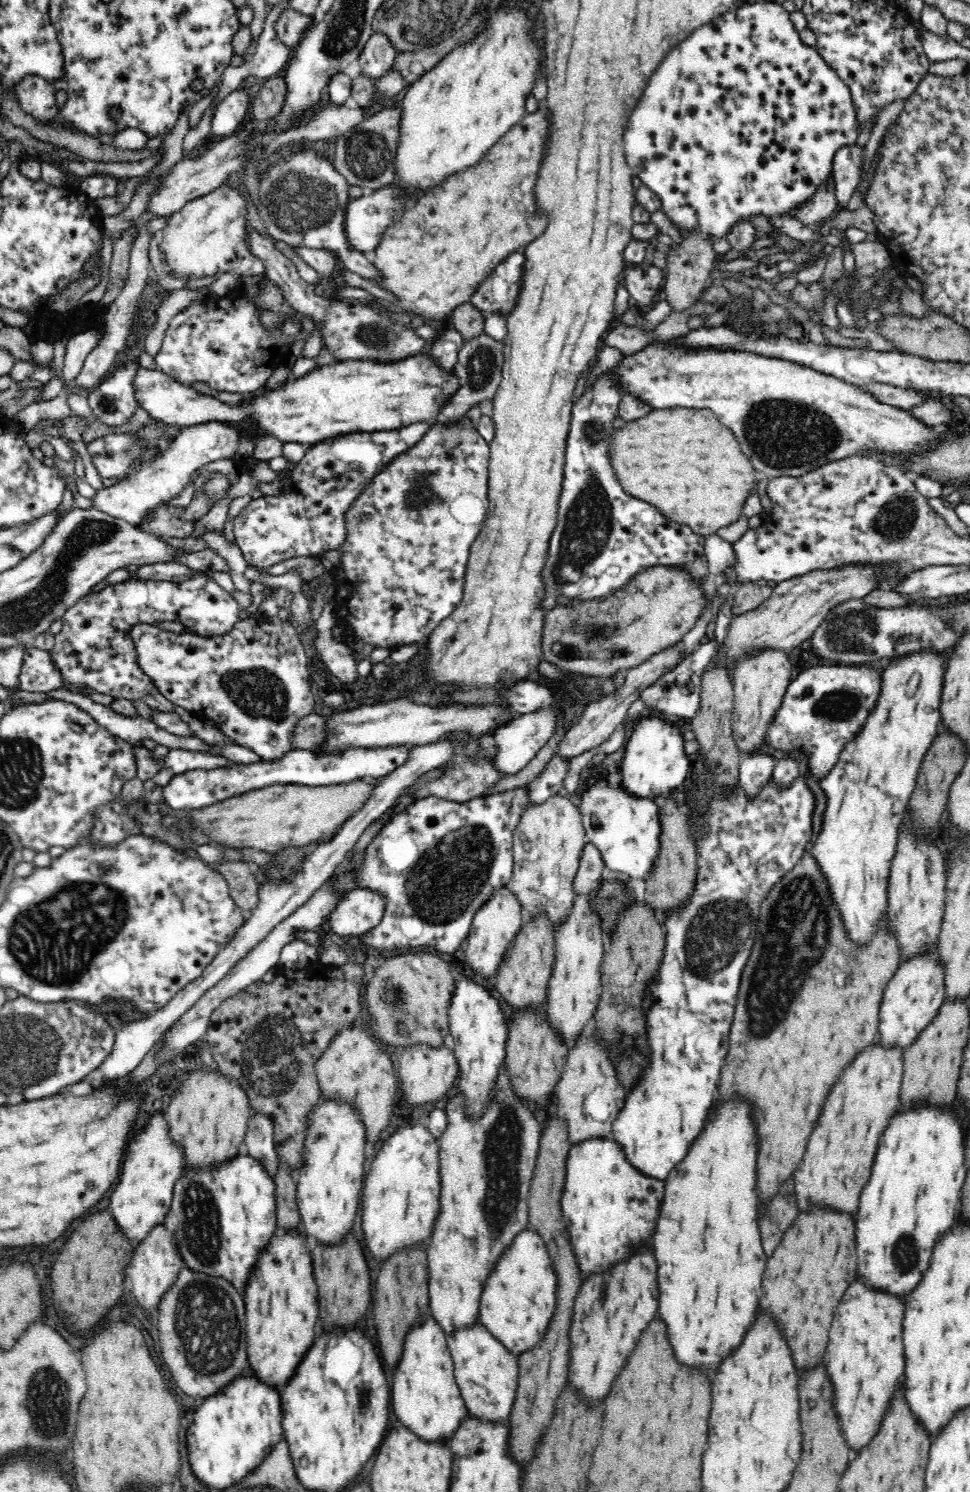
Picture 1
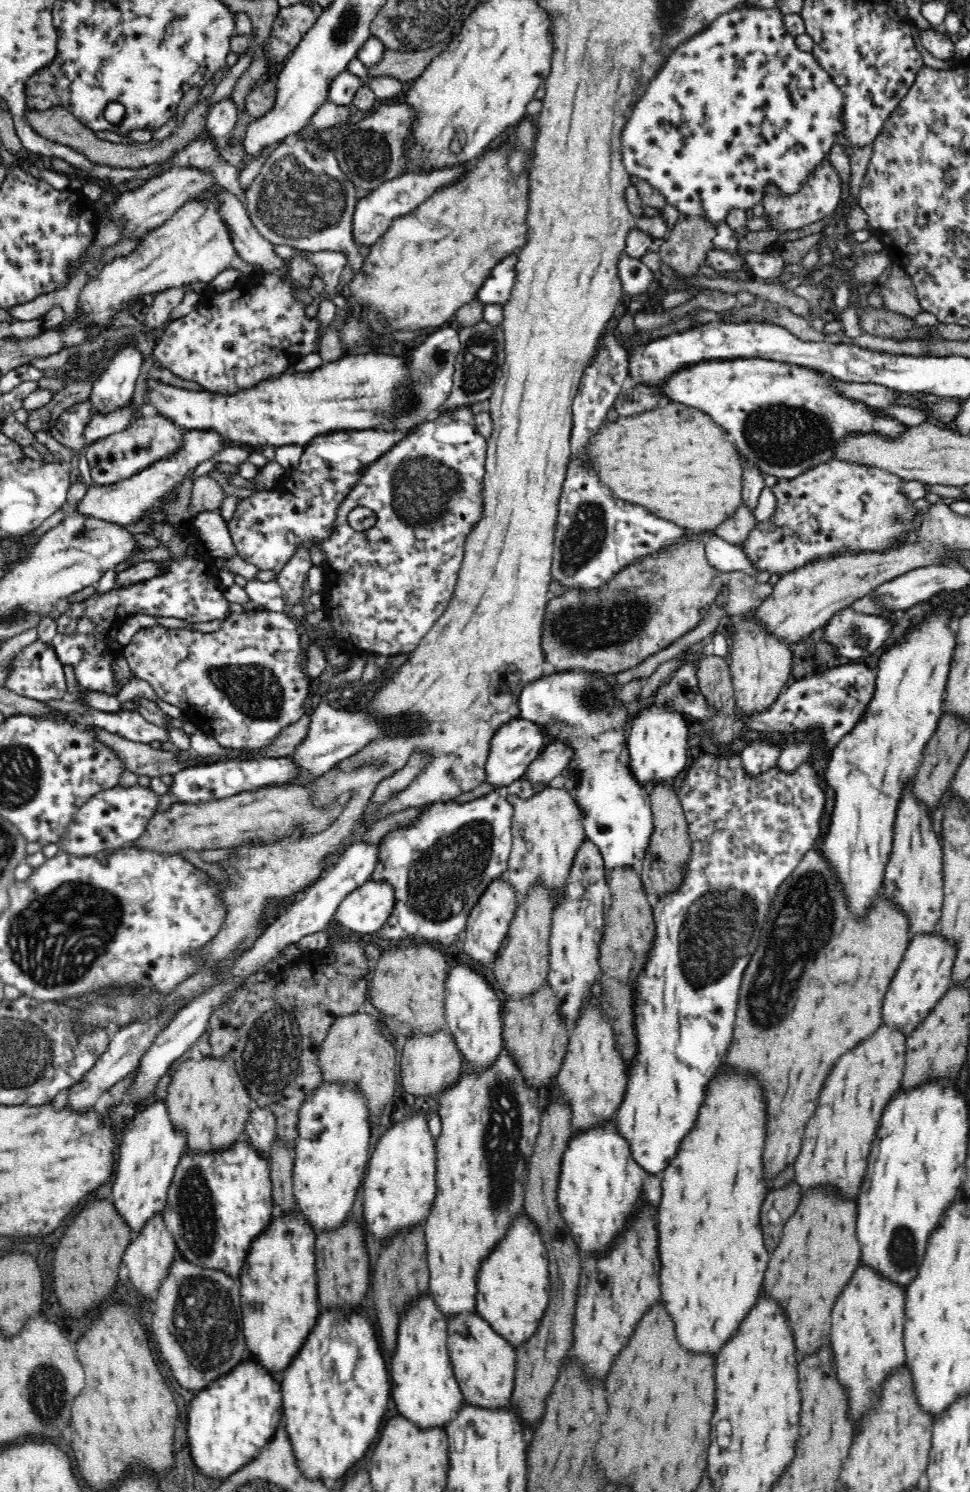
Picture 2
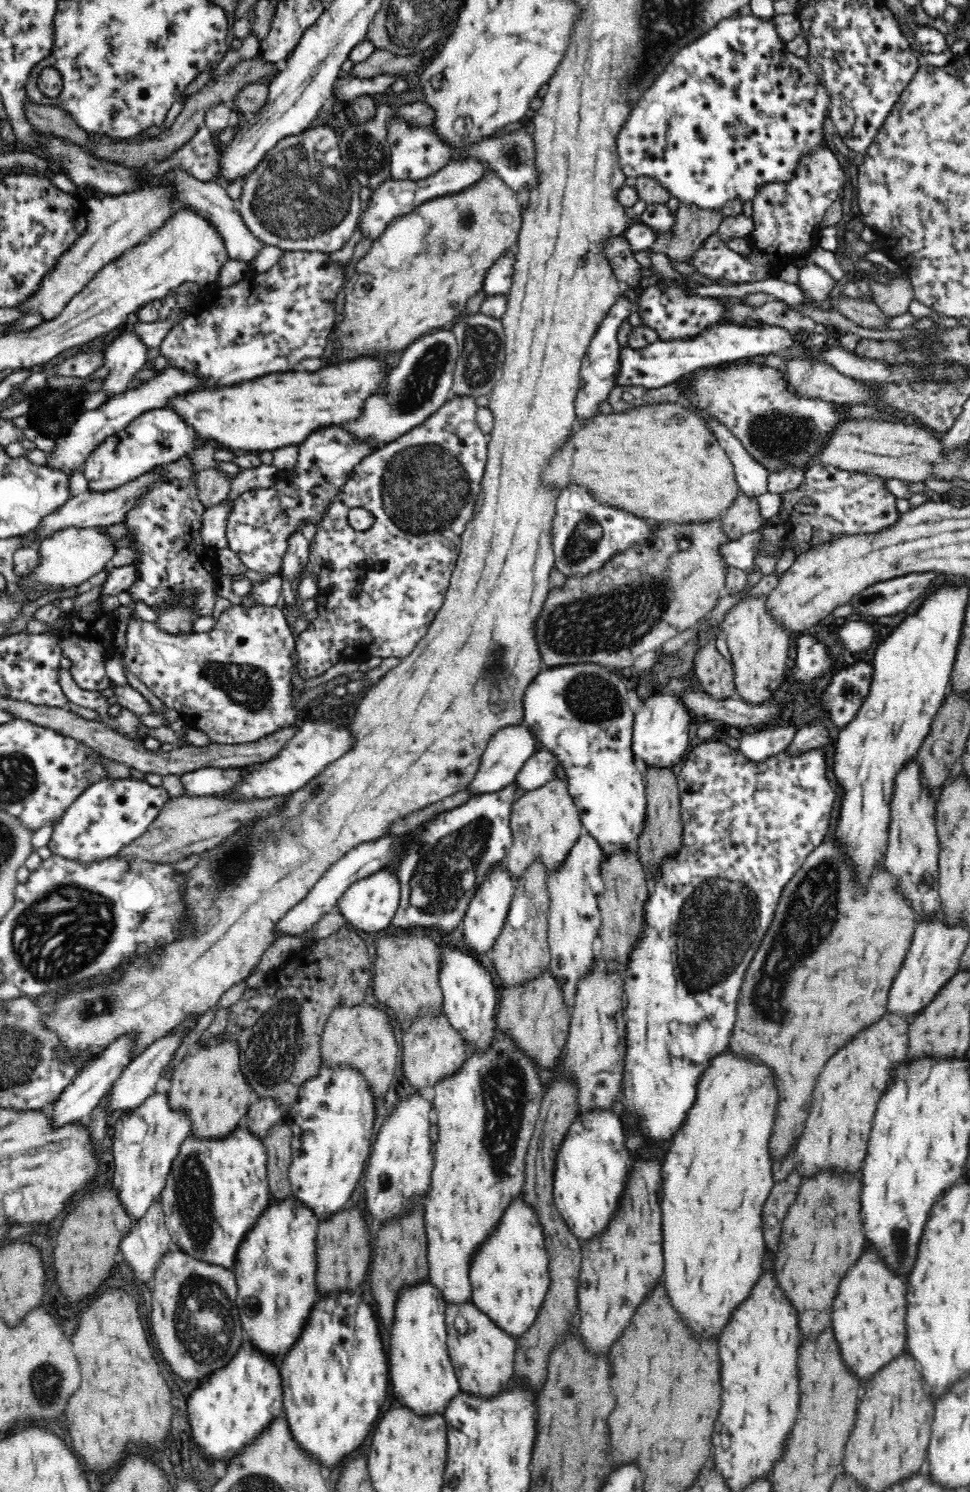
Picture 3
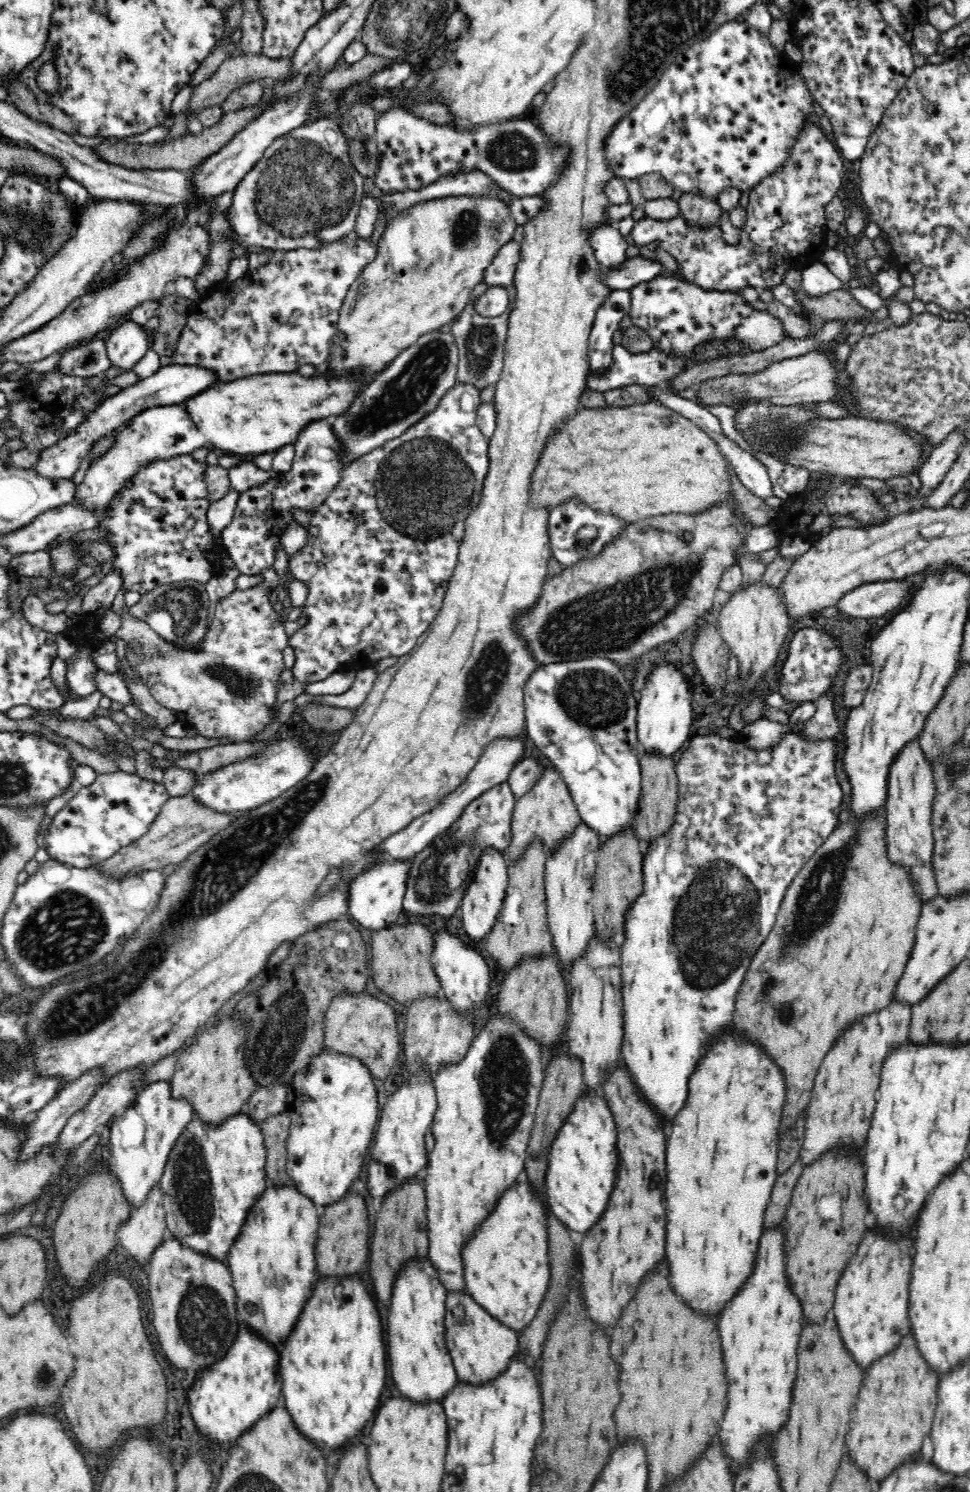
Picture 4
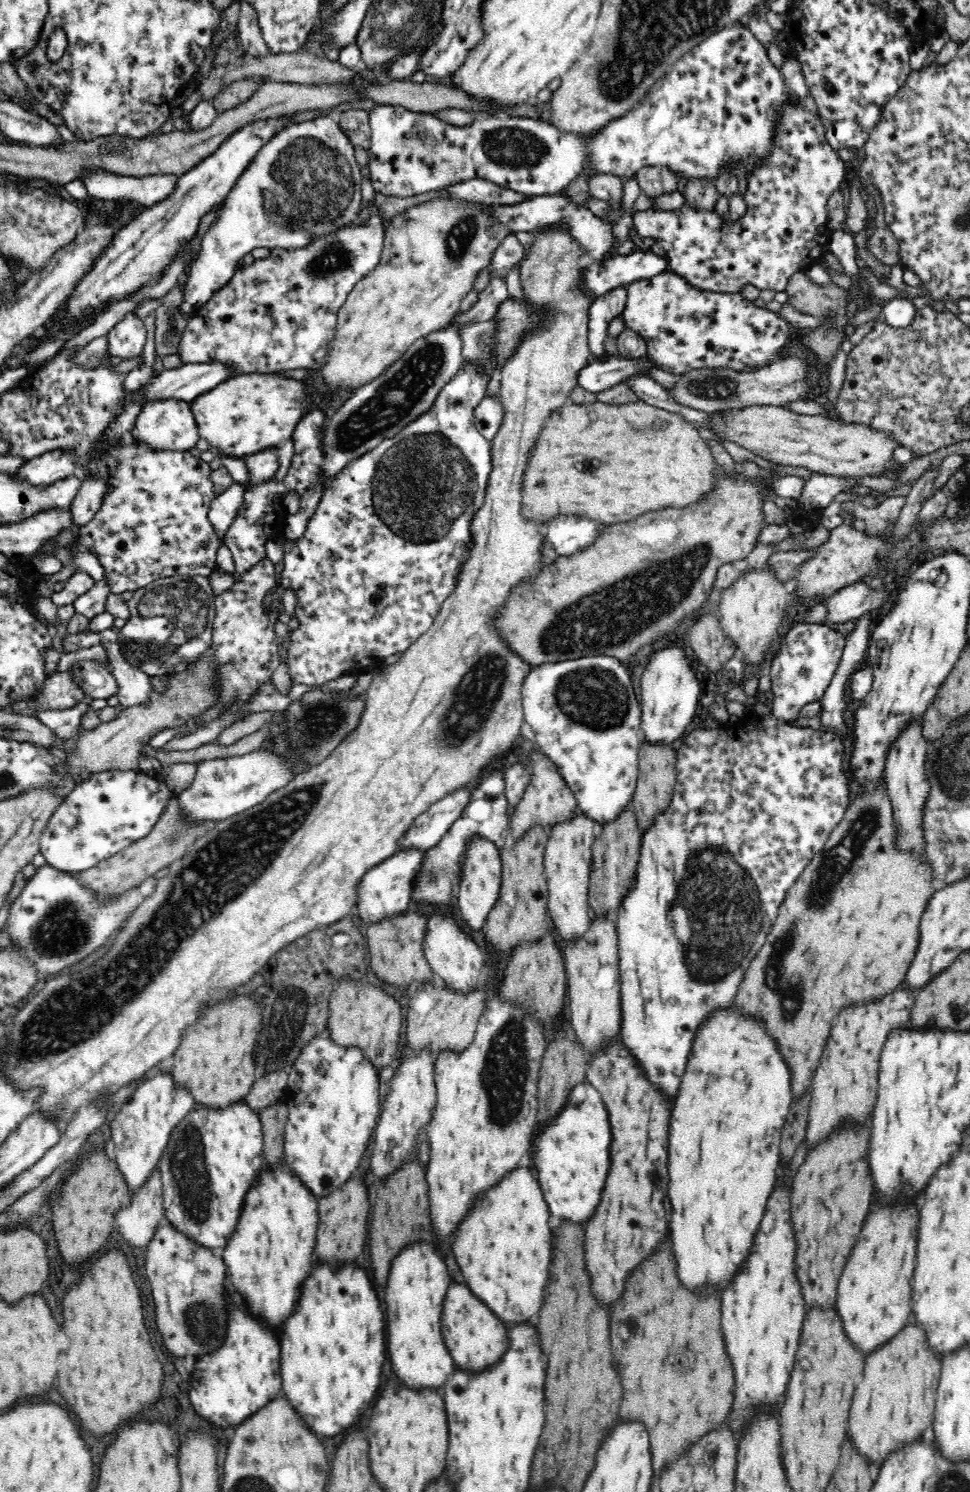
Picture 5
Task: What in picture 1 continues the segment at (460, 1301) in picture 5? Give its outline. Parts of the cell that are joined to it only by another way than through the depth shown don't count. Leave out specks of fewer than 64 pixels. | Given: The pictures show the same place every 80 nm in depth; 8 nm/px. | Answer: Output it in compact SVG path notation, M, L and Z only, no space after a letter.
M477 1319L472 1326L460 1326L454 1332L447 1335L447 1347L451 1352L455 1380L469 1414L490 1422L502 1422L509 1420L512 1404L516 1398L518 1386L518 1359L512 1354L492 1333Z

